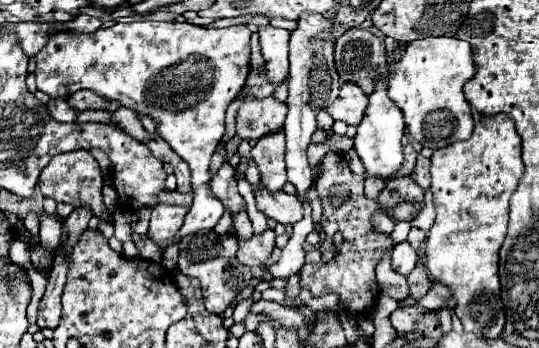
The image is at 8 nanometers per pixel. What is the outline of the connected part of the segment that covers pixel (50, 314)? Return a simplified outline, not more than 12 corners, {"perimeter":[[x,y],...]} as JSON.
{"perimeter":[[56,256],[40,300],[38,328],[54,330],[62,318],[68,258]]}

